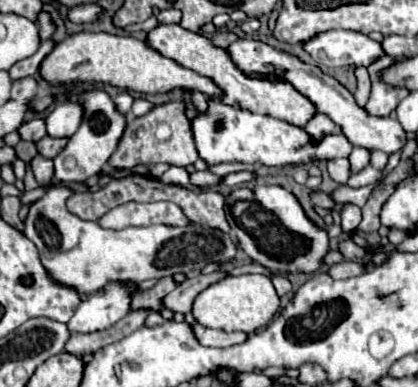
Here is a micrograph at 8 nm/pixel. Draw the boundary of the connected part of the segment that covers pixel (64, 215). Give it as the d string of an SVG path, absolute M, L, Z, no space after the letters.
M65 187L49 189L29 207L23 233L37 245L41 263L49 269L49 275L55 281L77 289L81 295L99 293L109 281L141 283L145 279L161 279L203 269L207 263L227 263L237 255L237 243L231 235L211 227L151 225L115 231L105 229L99 223L81 221L65 207L65 197L69 195L73 193Z

